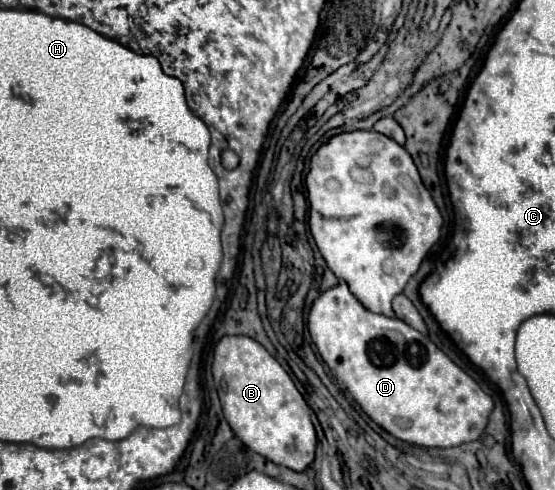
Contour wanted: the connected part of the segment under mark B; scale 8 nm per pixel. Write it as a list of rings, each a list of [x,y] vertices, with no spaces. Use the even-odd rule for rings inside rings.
[[[225,335],[215,347],[213,379],[215,379],[215,387],[217,387],[221,407],[223,407],[229,427],[233,429],[237,439],[241,439],[251,451],[293,471],[305,471],[313,463],[317,435],[311,422],[312,410],[301,397],[301,393],[297,391],[287,371],[269,355],[269,351],[261,343],[243,335]]]

